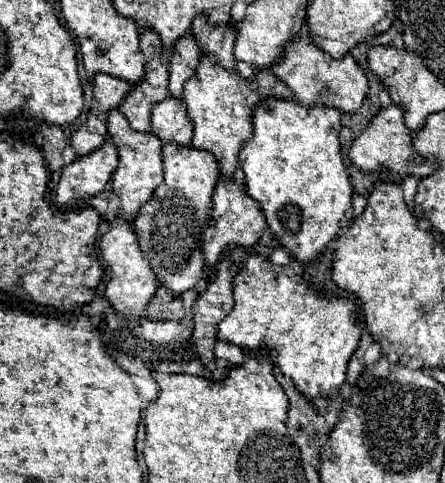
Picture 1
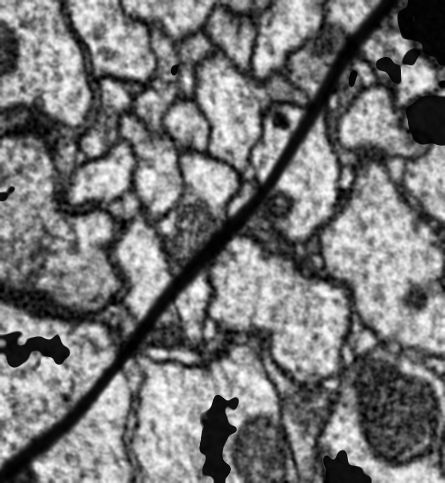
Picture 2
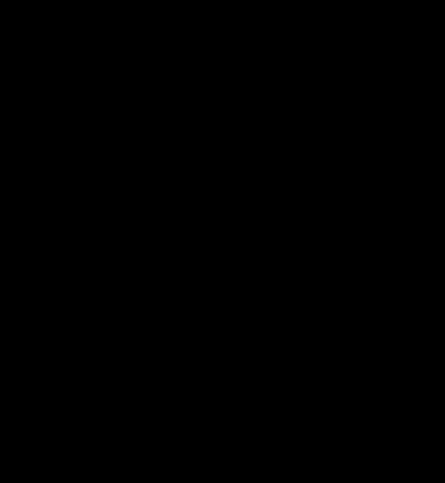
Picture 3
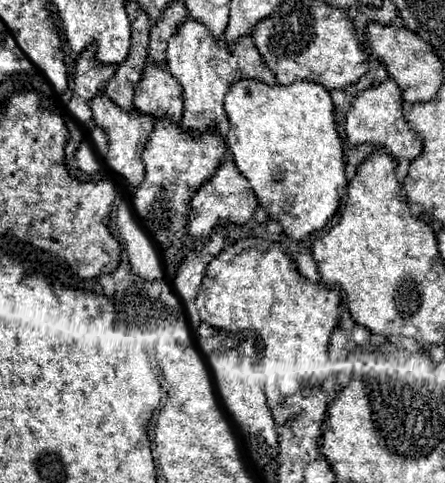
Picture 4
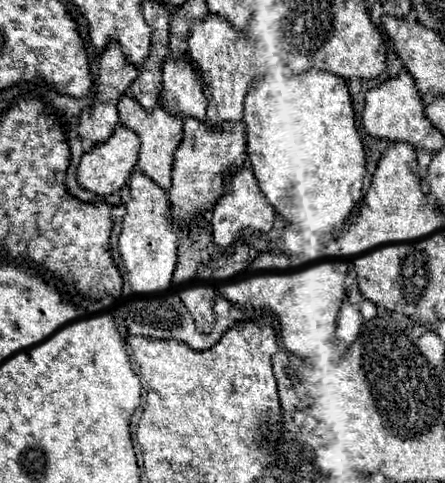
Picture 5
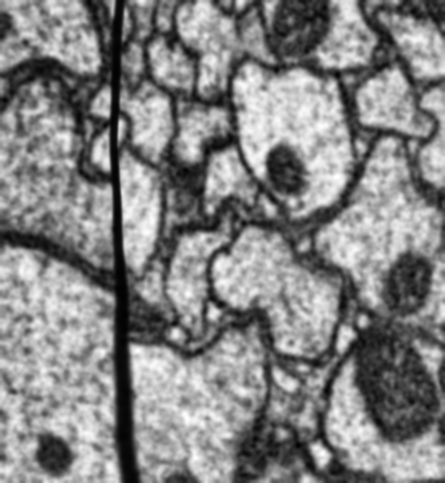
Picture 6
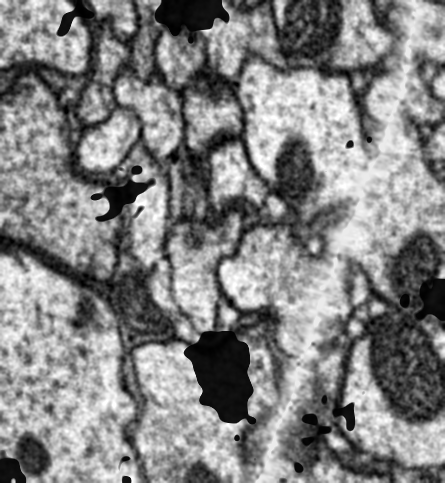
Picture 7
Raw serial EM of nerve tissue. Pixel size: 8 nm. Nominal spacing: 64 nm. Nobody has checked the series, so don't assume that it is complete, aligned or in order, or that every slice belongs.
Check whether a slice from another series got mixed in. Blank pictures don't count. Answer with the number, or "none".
none

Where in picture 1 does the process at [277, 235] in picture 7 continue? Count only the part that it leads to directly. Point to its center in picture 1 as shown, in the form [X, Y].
[314, 335]

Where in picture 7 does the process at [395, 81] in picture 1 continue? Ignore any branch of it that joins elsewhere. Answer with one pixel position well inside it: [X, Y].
[427, 27]

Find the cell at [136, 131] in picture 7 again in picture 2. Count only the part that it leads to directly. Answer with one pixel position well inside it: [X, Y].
[102, 181]

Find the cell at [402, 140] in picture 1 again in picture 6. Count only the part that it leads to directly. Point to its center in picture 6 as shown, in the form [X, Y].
[385, 102]

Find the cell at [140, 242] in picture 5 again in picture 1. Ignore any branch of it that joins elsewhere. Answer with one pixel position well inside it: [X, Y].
[133, 285]

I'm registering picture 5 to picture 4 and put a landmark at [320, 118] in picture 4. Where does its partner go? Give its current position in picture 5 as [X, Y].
[336, 118]

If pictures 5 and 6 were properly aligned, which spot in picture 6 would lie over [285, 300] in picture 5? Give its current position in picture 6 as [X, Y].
[277, 310]

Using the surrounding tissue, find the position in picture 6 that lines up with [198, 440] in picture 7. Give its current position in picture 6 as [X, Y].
[178, 433]

